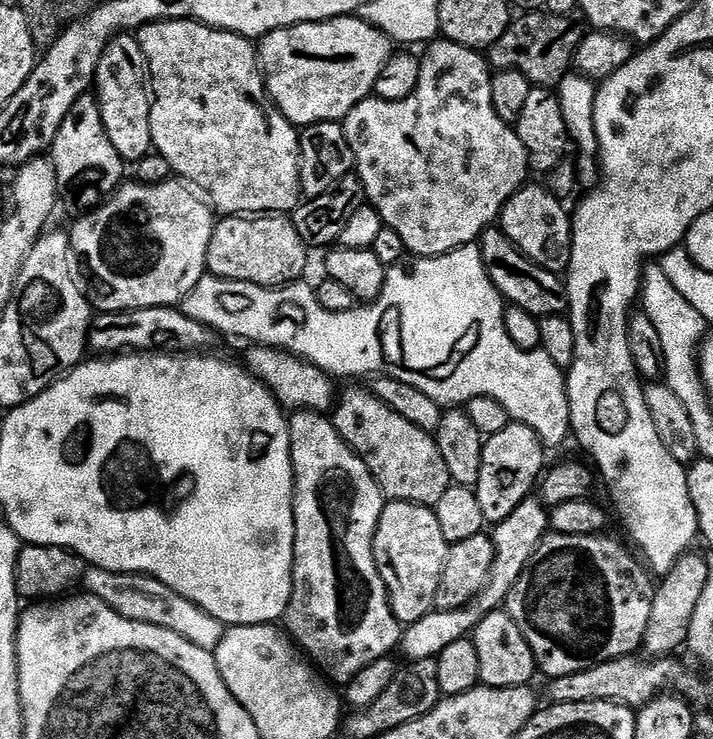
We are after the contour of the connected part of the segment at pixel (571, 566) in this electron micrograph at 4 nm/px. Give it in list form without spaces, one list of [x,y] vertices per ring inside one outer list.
[[[607,534],[544,537],[514,582],[506,611],[530,644],[536,667],[545,677],[578,674],[590,666],[631,656],[643,645],[654,580],[633,556]]]

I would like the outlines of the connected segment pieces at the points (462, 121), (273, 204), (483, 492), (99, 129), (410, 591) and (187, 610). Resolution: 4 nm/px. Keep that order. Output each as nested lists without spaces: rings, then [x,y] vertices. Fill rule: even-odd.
[[[440,38],[431,45],[432,56],[424,56],[420,61],[418,86],[410,98],[402,98],[398,102],[382,100],[373,94],[367,100],[358,102],[354,110],[342,121],[345,136],[349,140],[350,150],[355,160],[354,175],[360,182],[362,196],[372,208],[378,212],[386,228],[394,230],[398,238],[402,238],[405,253],[413,257],[441,256],[447,252],[458,250],[467,244],[479,241],[480,235],[487,228],[493,227],[499,221],[501,212],[509,199],[523,188],[530,176],[526,146],[522,146],[522,138],[516,133],[515,127],[509,126],[494,110],[494,98],[490,94],[493,73],[490,71],[487,59],[479,51],[462,47],[445,38]]]
[[[191,18],[186,20],[157,20],[155,24],[147,24],[139,28],[135,33],[135,38],[142,46],[146,76],[150,81],[150,99],[152,101],[150,106],[150,134],[152,135],[152,146],[159,156],[166,158],[166,162],[170,162],[173,173],[181,181],[191,185],[197,193],[205,192],[205,194],[200,194],[206,197],[207,203],[217,213],[224,216],[291,213],[302,200],[299,176],[301,133],[298,131],[297,125],[287,120],[276,109],[276,105],[272,103],[272,97],[269,96],[268,90],[264,86],[264,73],[260,71],[257,45],[247,36],[239,36],[237,32],[224,32],[220,28],[211,28],[209,24],[201,24],[199,20]]]
[[[510,422],[506,426],[506,430],[485,439],[482,450],[482,470],[478,470],[478,482],[474,491],[478,498],[478,506],[482,506],[482,514],[489,525],[495,526],[502,522],[502,518],[510,518],[510,514],[514,514],[515,508],[522,506],[522,502],[533,495],[546,468],[544,455],[546,455],[546,449],[540,443],[538,434],[525,424]]]
[[[82,95],[74,102],[74,106],[70,106],[62,126],[58,126],[58,134],[50,149],[50,159],[56,171],[59,199],[77,208],[77,213],[84,214],[99,208],[120,187],[125,179],[126,161],[120,157],[118,150],[114,150],[110,134],[106,134],[106,122],[102,122],[102,110],[95,95]]]
[[[389,501],[379,518],[372,544],[376,566],[398,622],[407,626],[418,622],[418,618],[426,618],[426,614],[435,609],[434,594],[438,594],[442,566],[446,566],[446,554],[450,547],[446,538],[442,538],[442,526],[435,511],[420,504]]]
[[[89,567],[82,581],[83,587],[91,595],[100,599],[103,604],[110,606],[122,618],[130,618],[134,622],[146,622],[154,626],[162,626],[166,630],[174,630],[178,638],[186,638],[186,642],[194,642],[202,650],[215,653],[222,642],[226,626],[214,614],[202,610],[194,602],[182,598],[170,586],[158,582],[152,576],[129,574],[127,572],[107,572],[105,568]]]

